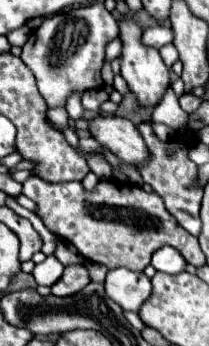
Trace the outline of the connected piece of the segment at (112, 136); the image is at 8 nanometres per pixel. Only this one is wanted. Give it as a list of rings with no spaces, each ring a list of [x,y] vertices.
[[[98,114],[90,120],[88,130],[92,138],[96,138],[104,148],[116,154],[122,162],[138,162],[148,158],[144,140],[138,128],[128,118]]]

